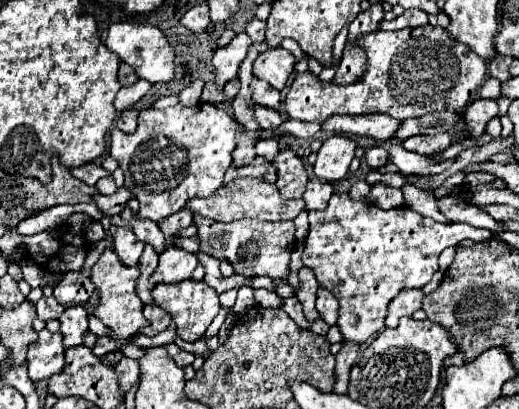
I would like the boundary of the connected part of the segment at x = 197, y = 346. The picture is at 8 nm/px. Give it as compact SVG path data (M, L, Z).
M176 335L176 345L180 345L180 347L184 347L186 351L190 351L190 353L194 353L194 355L200 355L200 357L204 357L204 359L208 359L210 355L212 355L212 349L204 343L204 341L200 341L200 343L186 343L184 339L180 339L180 335Z

